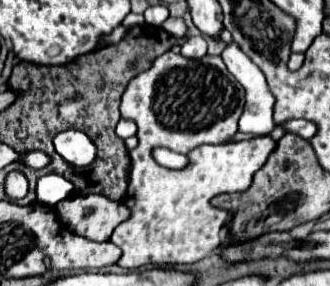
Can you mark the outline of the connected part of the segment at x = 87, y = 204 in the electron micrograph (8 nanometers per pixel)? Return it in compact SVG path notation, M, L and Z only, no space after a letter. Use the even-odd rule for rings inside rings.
M101 193L63 199L55 205L55 211L69 231L89 241L109 241L115 225L131 217L131 211L125 203L111 201Z

